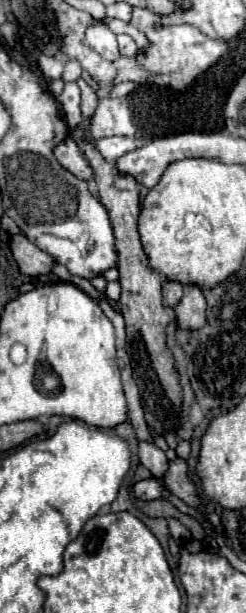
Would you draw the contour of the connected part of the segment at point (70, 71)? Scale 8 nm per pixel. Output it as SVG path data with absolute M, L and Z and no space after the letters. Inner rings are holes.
M75 60L67 62L67 64L65 64L65 72L63 72L61 80L63 80L63 82L75 82L79 76L81 76L81 66L79 66Z

